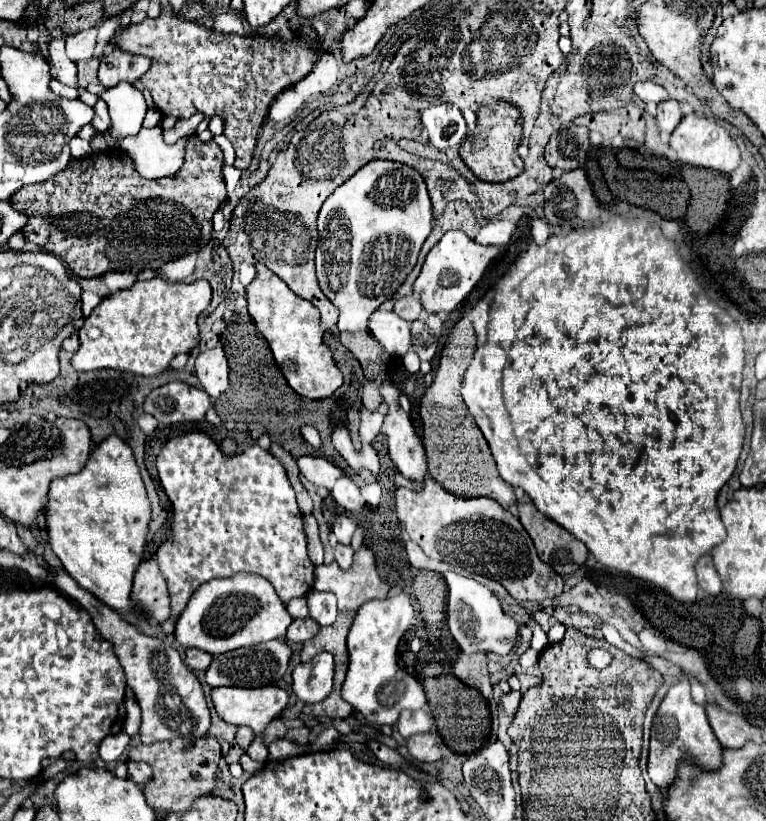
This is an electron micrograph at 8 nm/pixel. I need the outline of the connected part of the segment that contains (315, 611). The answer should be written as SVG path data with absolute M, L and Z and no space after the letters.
M312 590L312 594L308 594L308 610L310 618L314 618L320 626L330 626L336 620L336 596Z

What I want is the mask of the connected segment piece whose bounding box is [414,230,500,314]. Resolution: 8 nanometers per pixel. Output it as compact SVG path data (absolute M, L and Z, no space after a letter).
M446 232L442 240L428 252L426 262L422 266L420 276L414 282L414 292L420 294L422 306L434 314L434 312L446 312L450 314L478 284L482 274L486 272L488 264L500 254L496 246L480 246L474 240L470 240L464 232Z

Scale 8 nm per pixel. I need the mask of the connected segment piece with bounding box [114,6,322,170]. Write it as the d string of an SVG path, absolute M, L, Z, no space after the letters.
M166 6L158 18L146 18L140 24L130 24L126 30L114 36L116 48L132 54L142 54L152 60L150 70L142 76L142 84L150 90L156 108L164 116L190 118L190 110L194 110L206 116L222 116L226 120L224 136L228 136L236 148L236 168L240 170L246 170L252 162L256 136L264 118L268 116L272 100L310 74L316 60L322 56L320 42L322 38L310 26L302 26L300 30L296 30L292 40L284 40L276 34L270 38L224 34L214 28L184 20L182 16L174 14L172 6Z

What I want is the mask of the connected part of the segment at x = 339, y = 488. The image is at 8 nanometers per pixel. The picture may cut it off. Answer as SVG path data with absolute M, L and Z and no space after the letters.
M342 476L336 482L336 486L332 490L332 498L338 502L338 506L342 506L348 512L358 512L364 508L364 498L362 498L358 486L348 476Z

